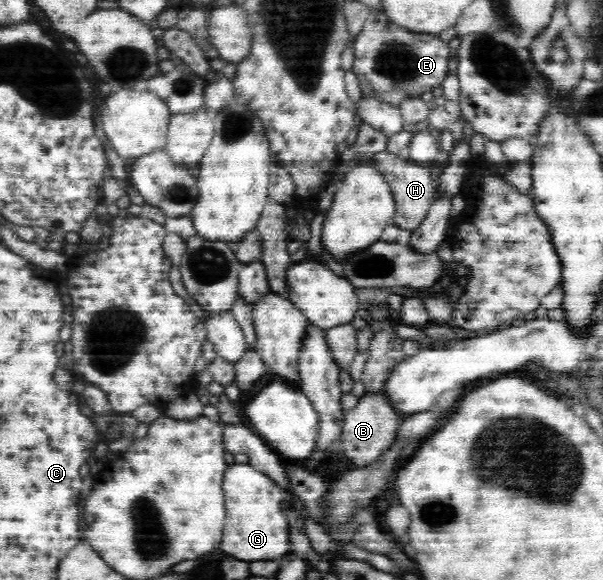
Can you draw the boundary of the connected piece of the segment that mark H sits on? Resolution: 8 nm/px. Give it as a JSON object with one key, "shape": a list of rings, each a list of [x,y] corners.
{"shape":[[[385,151],[372,155],[371,158],[365,157],[363,161],[357,161],[356,165],[359,165],[359,162],[367,162],[370,167],[375,167],[387,179],[396,204],[396,213],[391,223],[399,229],[409,231],[417,229],[427,217],[431,205],[439,197],[437,192],[439,181],[431,175],[430,164],[419,164],[408,160],[405,155],[396,156]]]}

